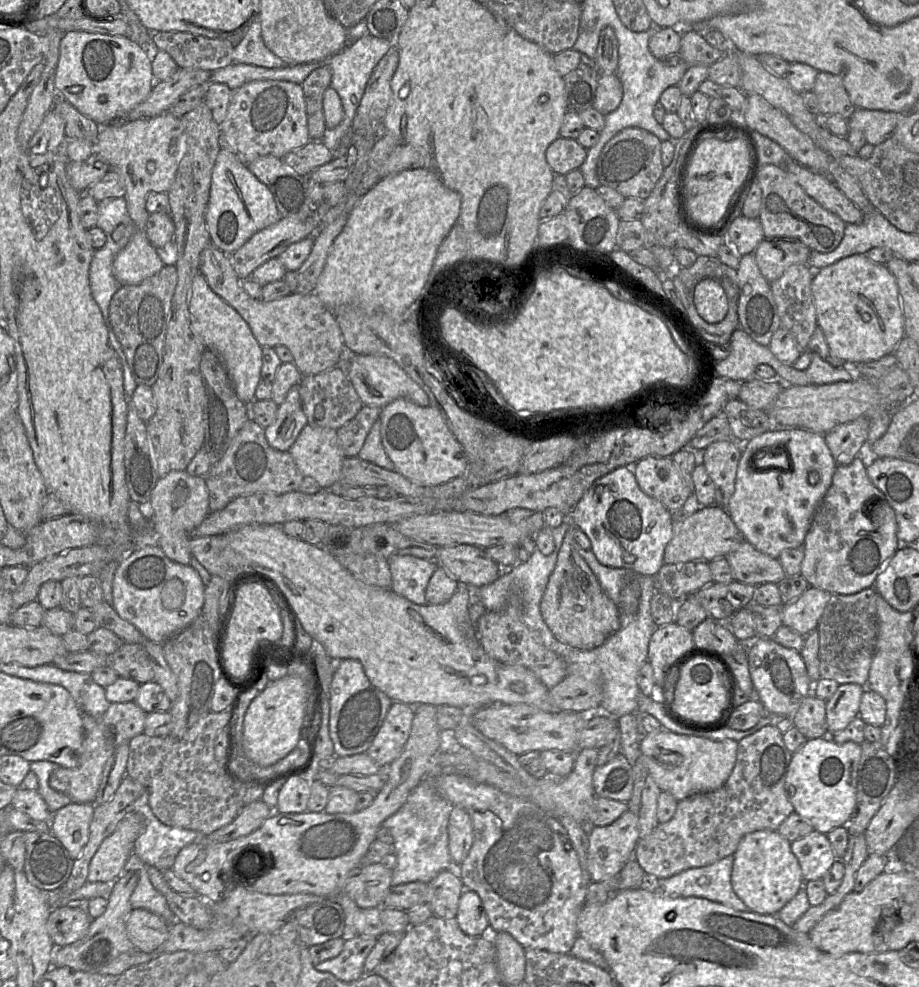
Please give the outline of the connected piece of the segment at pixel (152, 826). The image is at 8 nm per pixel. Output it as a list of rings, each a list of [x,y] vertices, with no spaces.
[[[147,790],[135,801],[133,811],[145,819],[144,831],[137,837],[133,852],[144,864],[160,871],[171,869],[179,851],[190,843],[199,842],[203,836],[195,830],[162,823],[152,812]]]

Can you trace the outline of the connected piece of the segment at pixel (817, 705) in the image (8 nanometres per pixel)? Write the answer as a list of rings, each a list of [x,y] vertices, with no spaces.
[[[811,694],[792,717],[793,725],[807,740],[821,738],[827,733],[825,703]]]

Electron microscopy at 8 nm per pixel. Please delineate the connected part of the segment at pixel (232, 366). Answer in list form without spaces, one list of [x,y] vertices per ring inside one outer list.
[[[198,272],[193,280],[189,299],[189,313],[194,332],[223,362],[237,397],[243,402],[255,401],[255,391],[261,382],[262,346],[239,313],[209,287]]]

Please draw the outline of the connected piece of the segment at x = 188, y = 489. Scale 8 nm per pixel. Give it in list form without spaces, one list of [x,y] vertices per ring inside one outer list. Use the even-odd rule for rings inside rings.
[[[186,470],[171,471],[159,478],[150,496],[150,502],[154,514],[149,521],[152,522],[156,532],[158,546],[172,561],[190,565],[192,554],[189,533],[197,528],[210,513],[205,477],[190,475]]]

